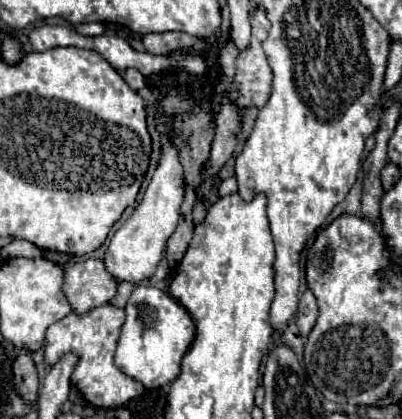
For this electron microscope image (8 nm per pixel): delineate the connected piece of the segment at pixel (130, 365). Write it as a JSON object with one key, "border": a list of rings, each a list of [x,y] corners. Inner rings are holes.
{"border":[[[137,285],[125,307],[125,325],[115,353],[115,365],[139,381],[145,389],[159,389],[177,379],[181,359],[187,353],[195,325],[189,313],[165,291],[151,285]]]}

